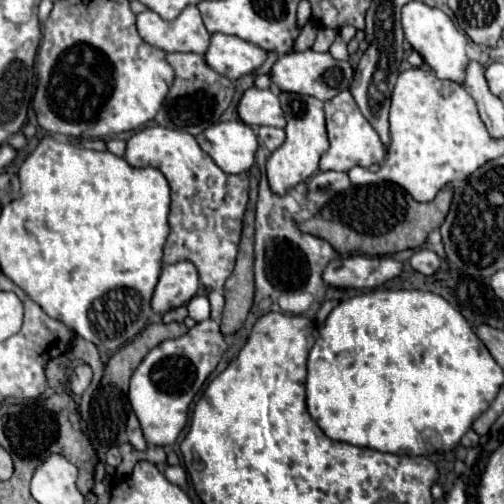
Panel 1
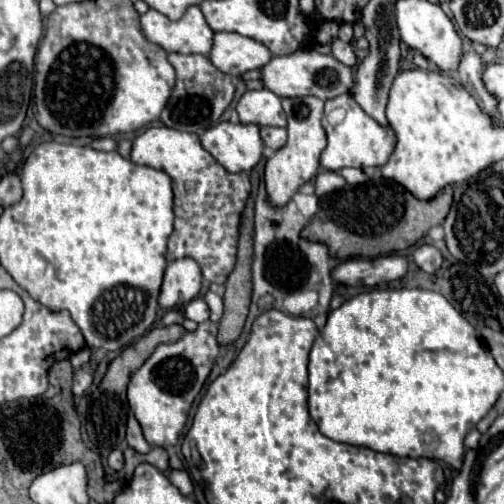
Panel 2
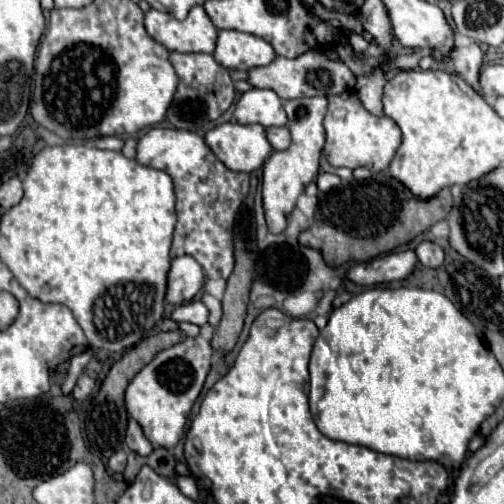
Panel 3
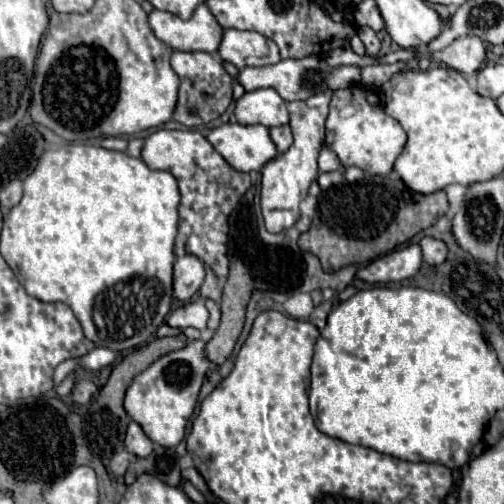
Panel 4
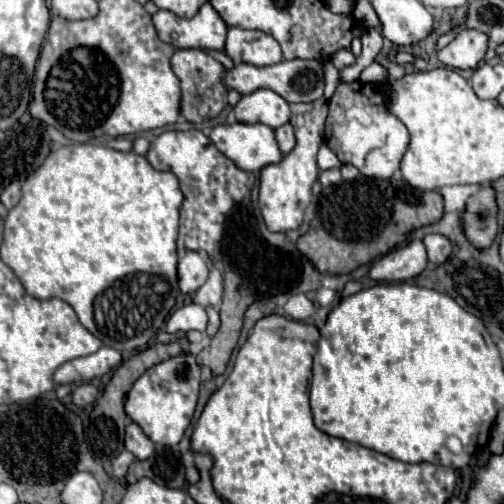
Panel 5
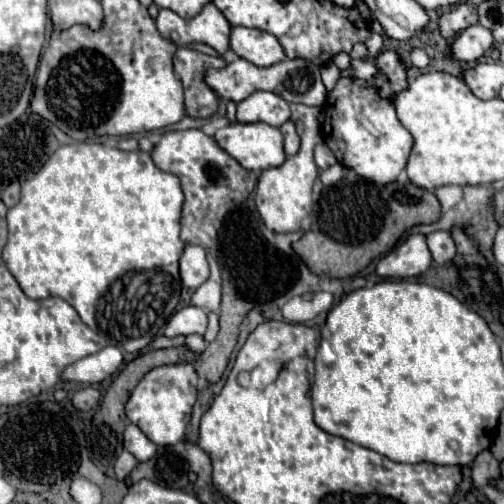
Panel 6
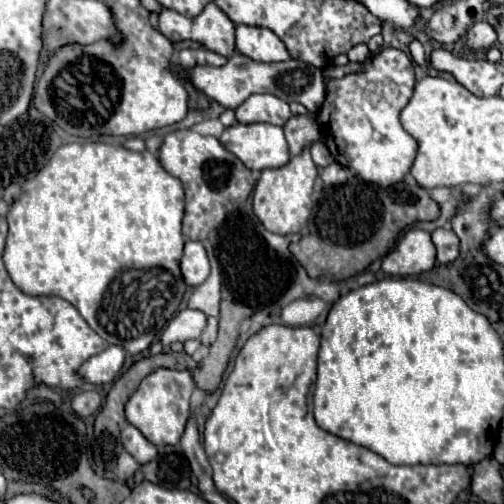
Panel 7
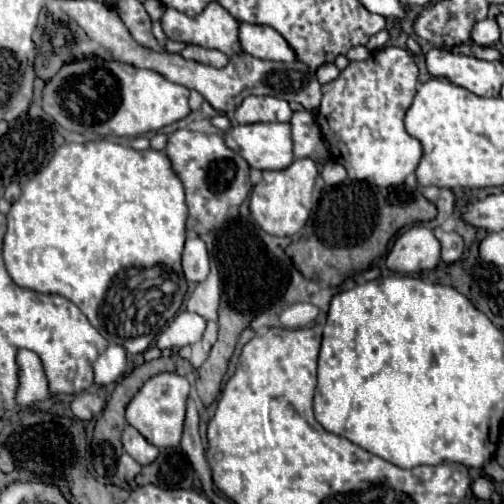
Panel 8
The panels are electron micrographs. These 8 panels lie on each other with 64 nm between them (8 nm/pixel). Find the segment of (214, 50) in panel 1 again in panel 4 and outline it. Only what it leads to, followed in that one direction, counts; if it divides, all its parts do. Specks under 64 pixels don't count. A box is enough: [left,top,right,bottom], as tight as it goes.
[218,28,280,68]

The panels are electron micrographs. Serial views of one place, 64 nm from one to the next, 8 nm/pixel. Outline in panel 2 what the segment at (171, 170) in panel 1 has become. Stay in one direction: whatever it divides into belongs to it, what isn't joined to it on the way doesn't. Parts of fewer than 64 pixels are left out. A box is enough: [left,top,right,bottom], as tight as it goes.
[132,126,250,282]

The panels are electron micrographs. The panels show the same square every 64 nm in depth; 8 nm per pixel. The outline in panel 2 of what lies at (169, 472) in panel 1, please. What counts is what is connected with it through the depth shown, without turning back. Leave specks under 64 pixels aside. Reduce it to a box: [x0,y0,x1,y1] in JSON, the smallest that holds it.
[168,470,194,496]

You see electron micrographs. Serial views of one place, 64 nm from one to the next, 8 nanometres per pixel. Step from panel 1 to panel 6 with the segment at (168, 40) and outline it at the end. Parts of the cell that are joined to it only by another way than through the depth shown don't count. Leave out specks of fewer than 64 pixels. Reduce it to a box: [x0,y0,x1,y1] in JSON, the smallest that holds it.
[156,2,232,54]

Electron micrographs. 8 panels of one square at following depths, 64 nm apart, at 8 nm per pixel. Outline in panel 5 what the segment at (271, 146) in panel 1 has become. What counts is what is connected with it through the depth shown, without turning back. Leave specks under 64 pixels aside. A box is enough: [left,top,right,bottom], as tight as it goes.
[276,124,296,154]

